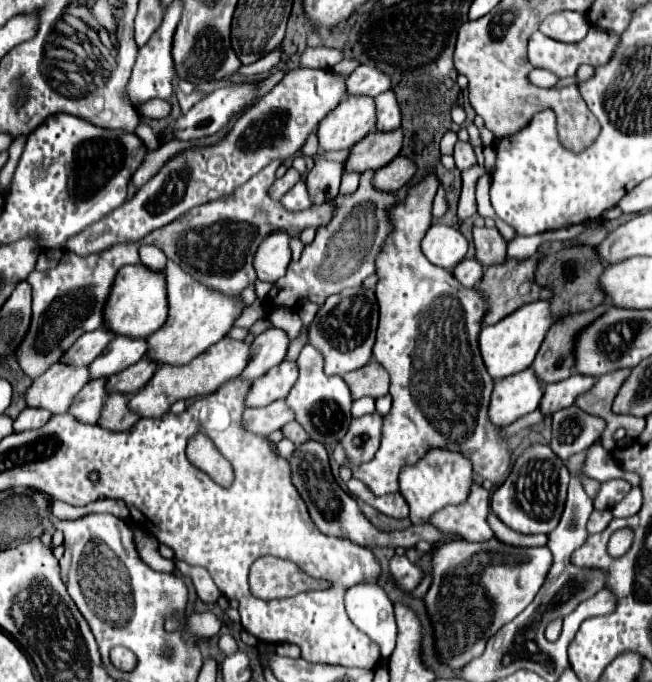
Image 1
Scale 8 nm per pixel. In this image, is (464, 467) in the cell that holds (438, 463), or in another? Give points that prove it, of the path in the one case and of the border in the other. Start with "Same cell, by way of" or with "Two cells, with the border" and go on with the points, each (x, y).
Same cell, by way of (456, 457)

